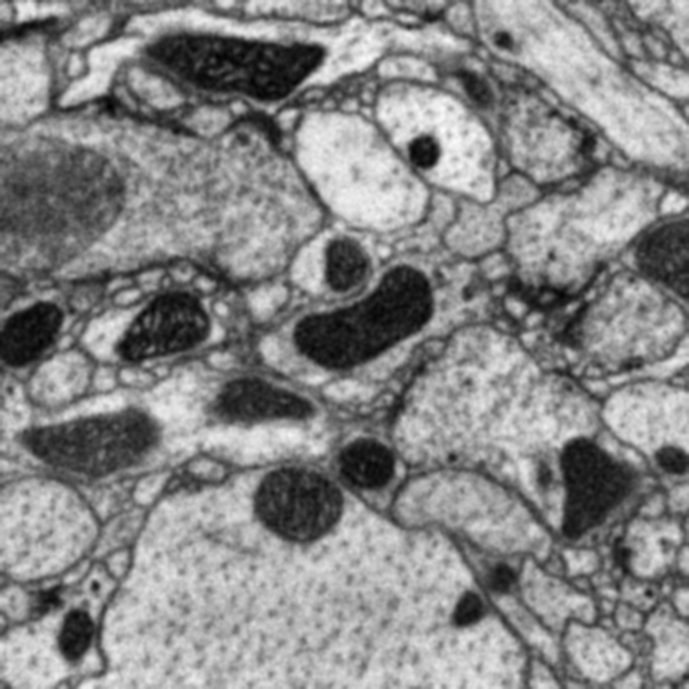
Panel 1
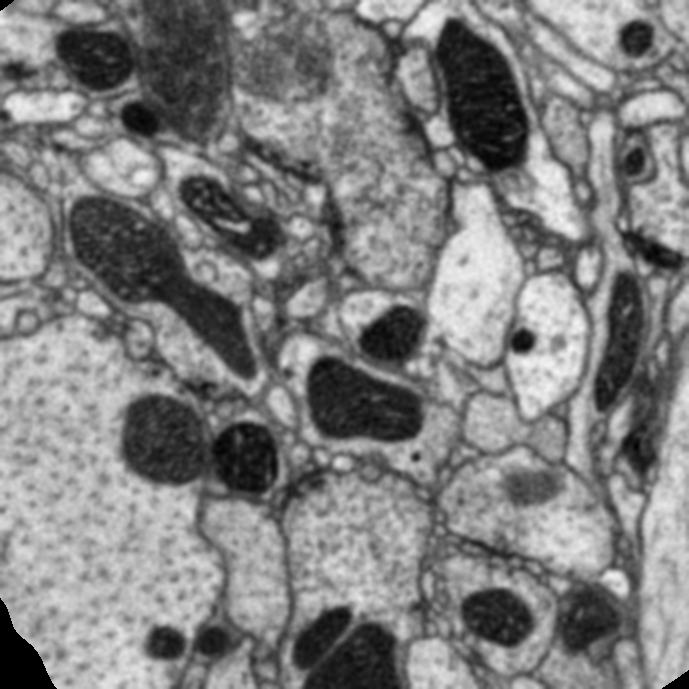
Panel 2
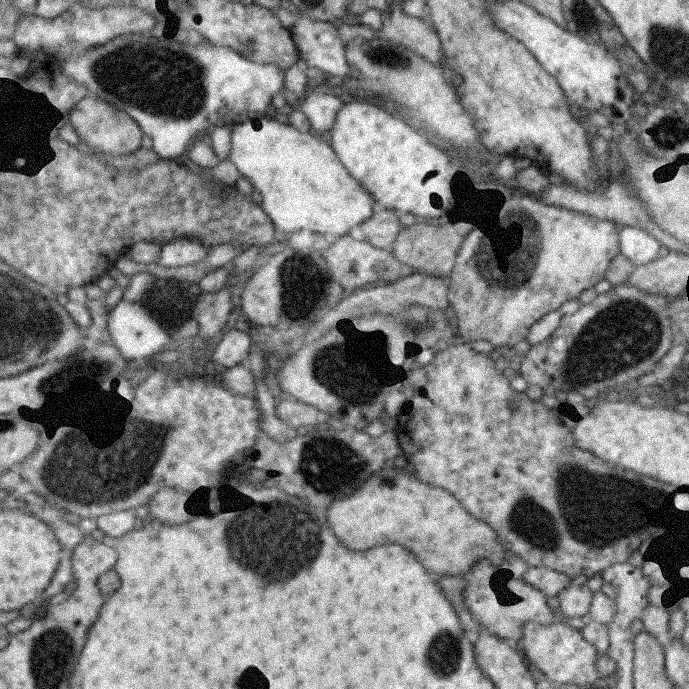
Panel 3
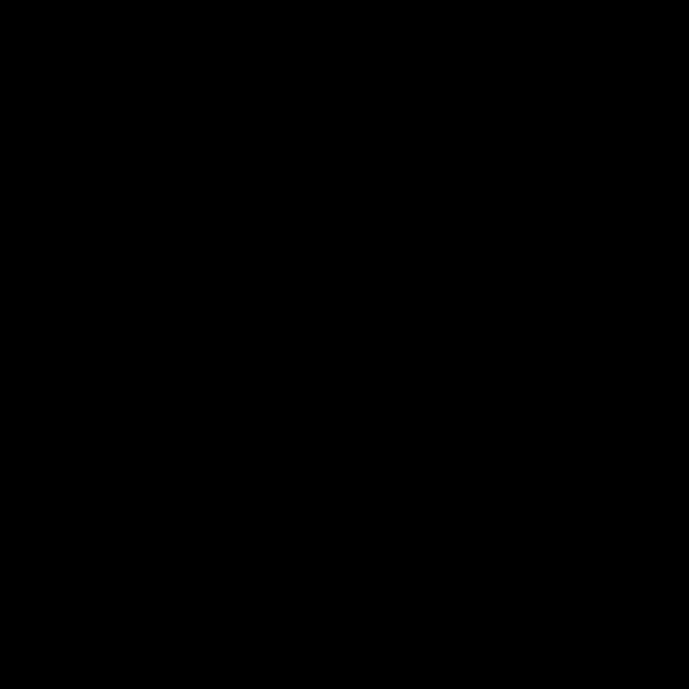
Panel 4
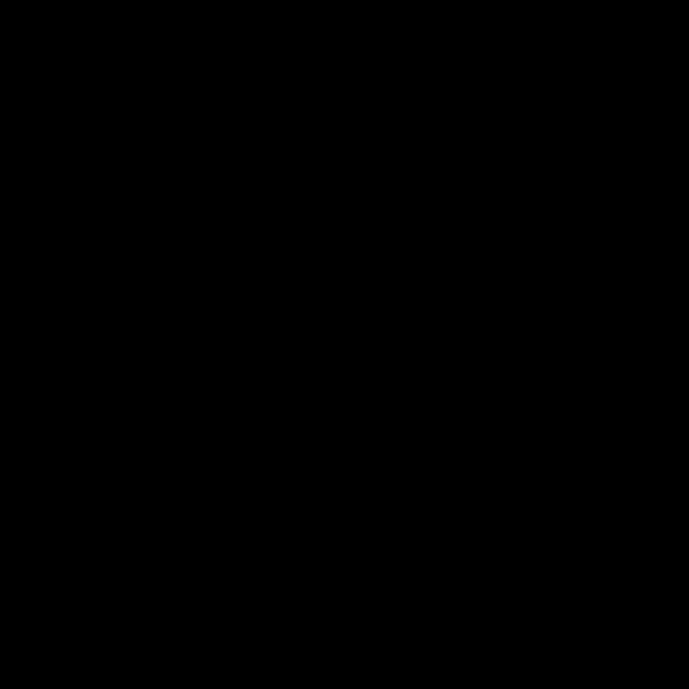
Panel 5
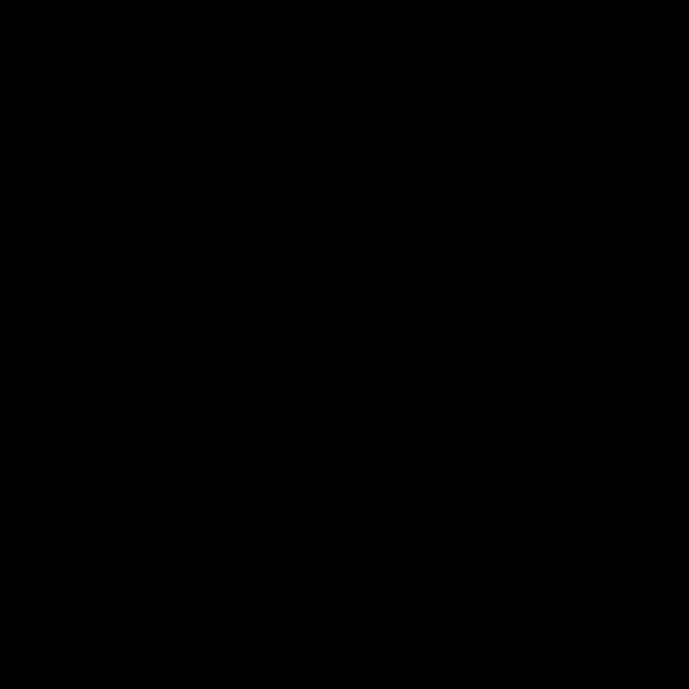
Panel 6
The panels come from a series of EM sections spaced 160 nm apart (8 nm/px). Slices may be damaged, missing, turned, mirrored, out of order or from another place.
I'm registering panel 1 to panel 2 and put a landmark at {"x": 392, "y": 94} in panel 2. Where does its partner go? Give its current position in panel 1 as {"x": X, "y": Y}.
{"x": 134, "y": 132}

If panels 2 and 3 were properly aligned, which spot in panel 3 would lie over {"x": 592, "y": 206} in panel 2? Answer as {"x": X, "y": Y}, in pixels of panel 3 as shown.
{"x": 311, "y": 42}

